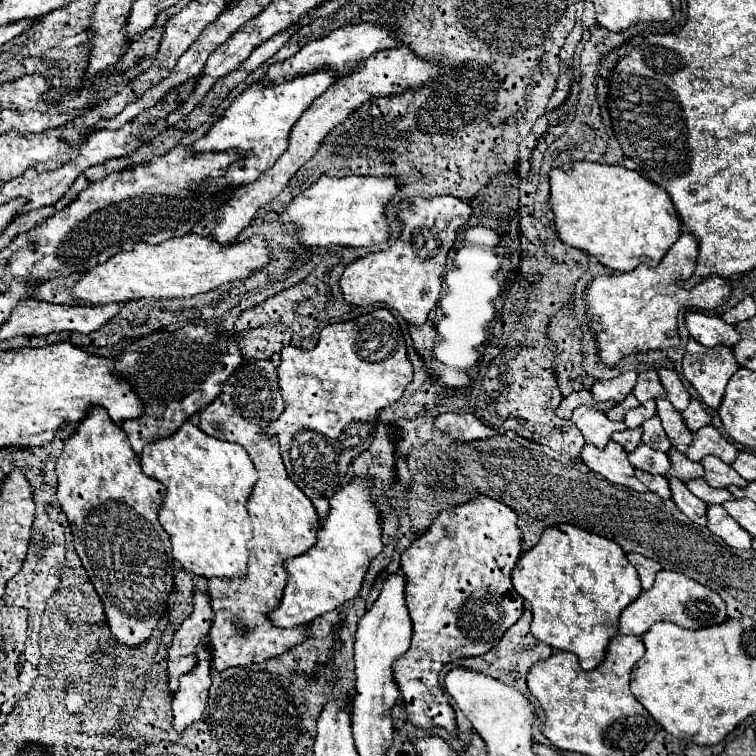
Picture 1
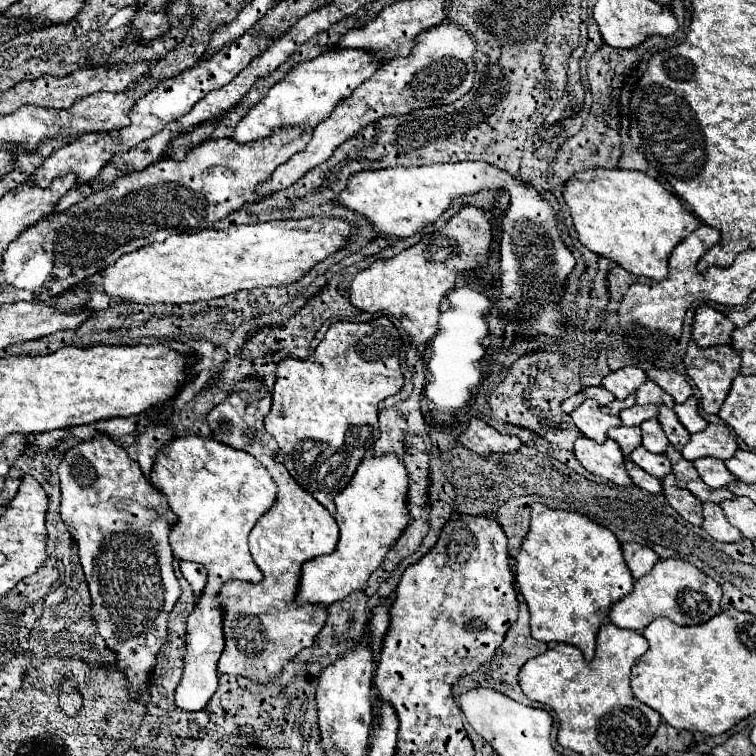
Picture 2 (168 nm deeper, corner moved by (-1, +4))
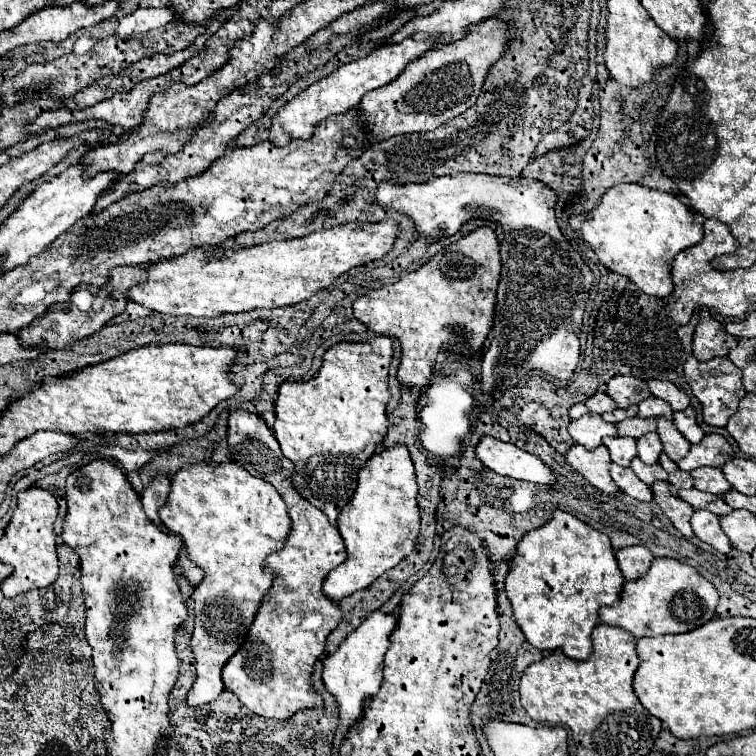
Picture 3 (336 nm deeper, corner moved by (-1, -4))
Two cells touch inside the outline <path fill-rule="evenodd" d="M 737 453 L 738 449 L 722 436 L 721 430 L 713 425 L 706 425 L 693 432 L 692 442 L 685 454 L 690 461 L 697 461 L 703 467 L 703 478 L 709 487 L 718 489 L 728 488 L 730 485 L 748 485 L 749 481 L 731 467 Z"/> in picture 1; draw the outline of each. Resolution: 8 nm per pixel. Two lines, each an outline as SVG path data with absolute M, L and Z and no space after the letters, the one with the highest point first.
M706 425L693 432L693 439L686 451L690 461L700 462L702 458L713 455L724 463L732 464L737 457L738 449L728 439L724 438L721 430L713 425Z
M713 455L702 458L700 465L704 469L704 481L709 487L728 488L730 485L744 487L748 485L746 481L737 471L732 469L731 464L724 463L721 459L717 459Z

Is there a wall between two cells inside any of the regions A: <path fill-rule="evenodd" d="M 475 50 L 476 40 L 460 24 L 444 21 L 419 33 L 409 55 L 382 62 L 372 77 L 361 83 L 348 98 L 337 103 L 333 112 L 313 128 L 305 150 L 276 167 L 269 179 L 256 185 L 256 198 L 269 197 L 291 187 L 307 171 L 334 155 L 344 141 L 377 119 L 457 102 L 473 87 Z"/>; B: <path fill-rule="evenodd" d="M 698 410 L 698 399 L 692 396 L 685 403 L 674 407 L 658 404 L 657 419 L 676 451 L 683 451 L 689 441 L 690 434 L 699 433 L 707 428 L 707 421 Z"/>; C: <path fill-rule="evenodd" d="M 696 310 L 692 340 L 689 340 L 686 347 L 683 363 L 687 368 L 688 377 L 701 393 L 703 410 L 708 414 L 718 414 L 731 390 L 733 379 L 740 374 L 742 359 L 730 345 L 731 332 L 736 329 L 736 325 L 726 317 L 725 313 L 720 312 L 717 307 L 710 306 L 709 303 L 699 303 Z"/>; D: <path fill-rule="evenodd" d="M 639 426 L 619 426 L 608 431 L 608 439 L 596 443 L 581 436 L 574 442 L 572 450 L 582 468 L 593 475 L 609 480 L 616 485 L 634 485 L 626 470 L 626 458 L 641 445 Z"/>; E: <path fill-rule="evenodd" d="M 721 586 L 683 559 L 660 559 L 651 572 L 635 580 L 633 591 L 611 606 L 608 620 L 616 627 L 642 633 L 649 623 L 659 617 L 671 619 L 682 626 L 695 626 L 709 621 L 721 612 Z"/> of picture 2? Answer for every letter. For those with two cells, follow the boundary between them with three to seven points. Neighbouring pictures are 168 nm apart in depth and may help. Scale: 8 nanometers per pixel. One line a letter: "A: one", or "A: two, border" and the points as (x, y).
A: one
B: two, border (672, 408), (678, 420), (689, 434)
C: two, border (692, 340), (701, 347), (712, 344), (729, 345)
D: two, border (608, 438), (610, 437), (617, 444), (626, 457)
E: one

